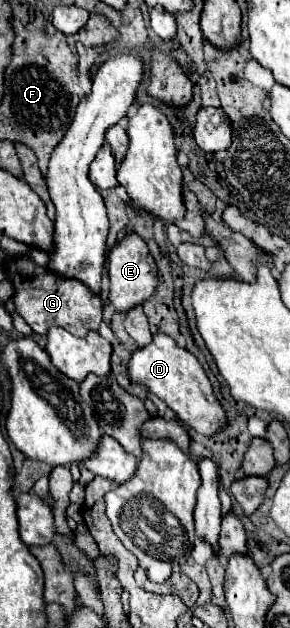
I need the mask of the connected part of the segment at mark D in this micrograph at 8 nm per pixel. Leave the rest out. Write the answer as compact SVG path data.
M163 333L153 335L153 341L141 349L135 349L127 363L129 377L133 383L147 387L155 393L167 407L179 417L181 423L193 427L201 435L213 435L221 425L225 425L225 411L213 395L211 383L199 365L199 361L187 351L175 345L175 341Z

